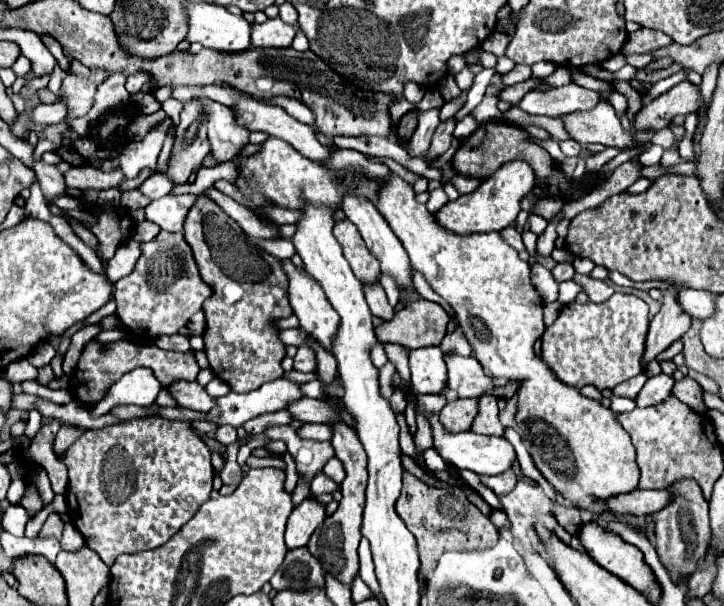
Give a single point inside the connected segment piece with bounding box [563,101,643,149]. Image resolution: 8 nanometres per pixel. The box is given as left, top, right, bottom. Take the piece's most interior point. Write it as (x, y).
(600, 125)

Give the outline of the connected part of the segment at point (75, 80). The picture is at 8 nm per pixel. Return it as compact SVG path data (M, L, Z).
M71 61L71 73L67 73L63 81L65 91L65 103L69 105L69 117L75 119L85 115L91 105L97 91L97 85L105 81L105 73L99 69L87 69L79 61Z

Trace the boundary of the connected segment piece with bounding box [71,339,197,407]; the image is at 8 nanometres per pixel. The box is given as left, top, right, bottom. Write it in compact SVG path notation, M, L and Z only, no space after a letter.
M127 339L113 341L113 343L91 341L85 345L85 349L79 357L77 369L71 377L71 395L83 407L93 407L107 395L111 385L117 383L121 375L125 375L137 367L149 367L155 373L155 377L163 389L169 387L173 381L195 381L195 377L197 377L197 361L191 353L163 351L155 345L135 345Z

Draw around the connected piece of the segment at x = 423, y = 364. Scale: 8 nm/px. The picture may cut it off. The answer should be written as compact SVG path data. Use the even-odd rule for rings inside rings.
M421 347L409 353L411 385L423 395L439 395L447 383L447 367L443 361L443 351L439 347Z

